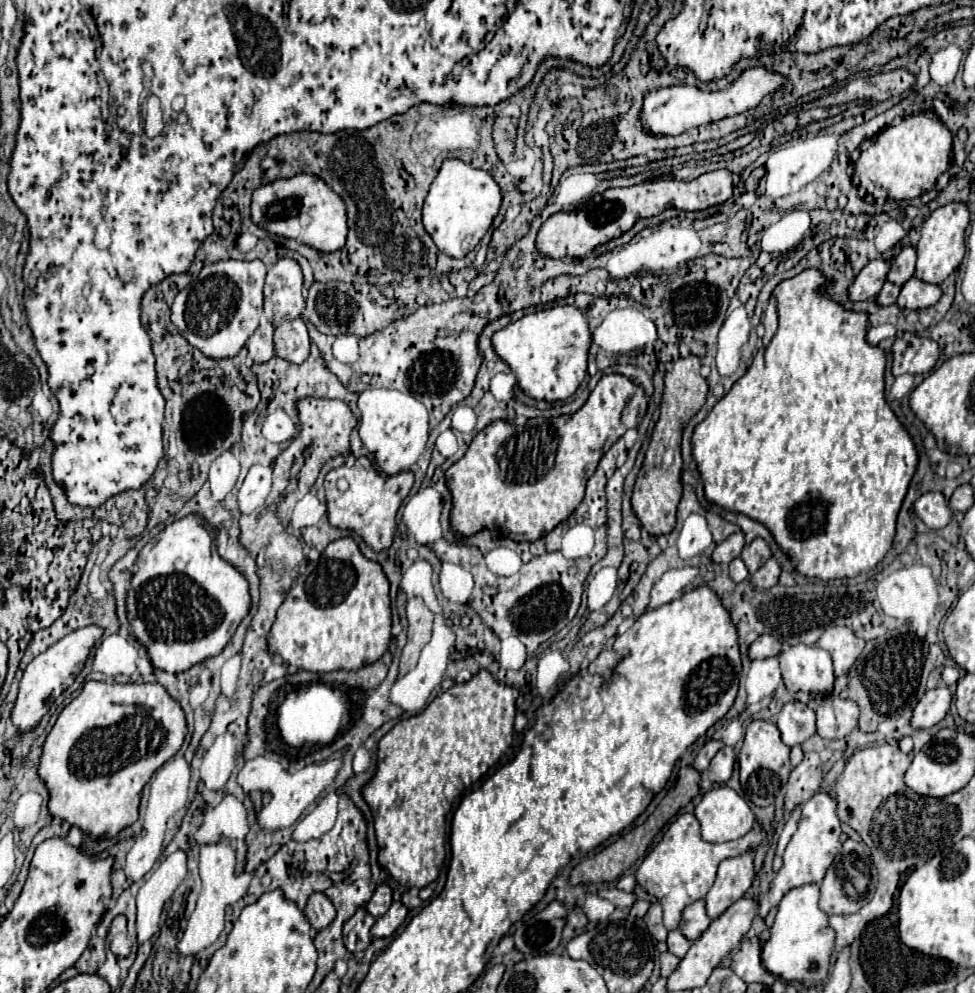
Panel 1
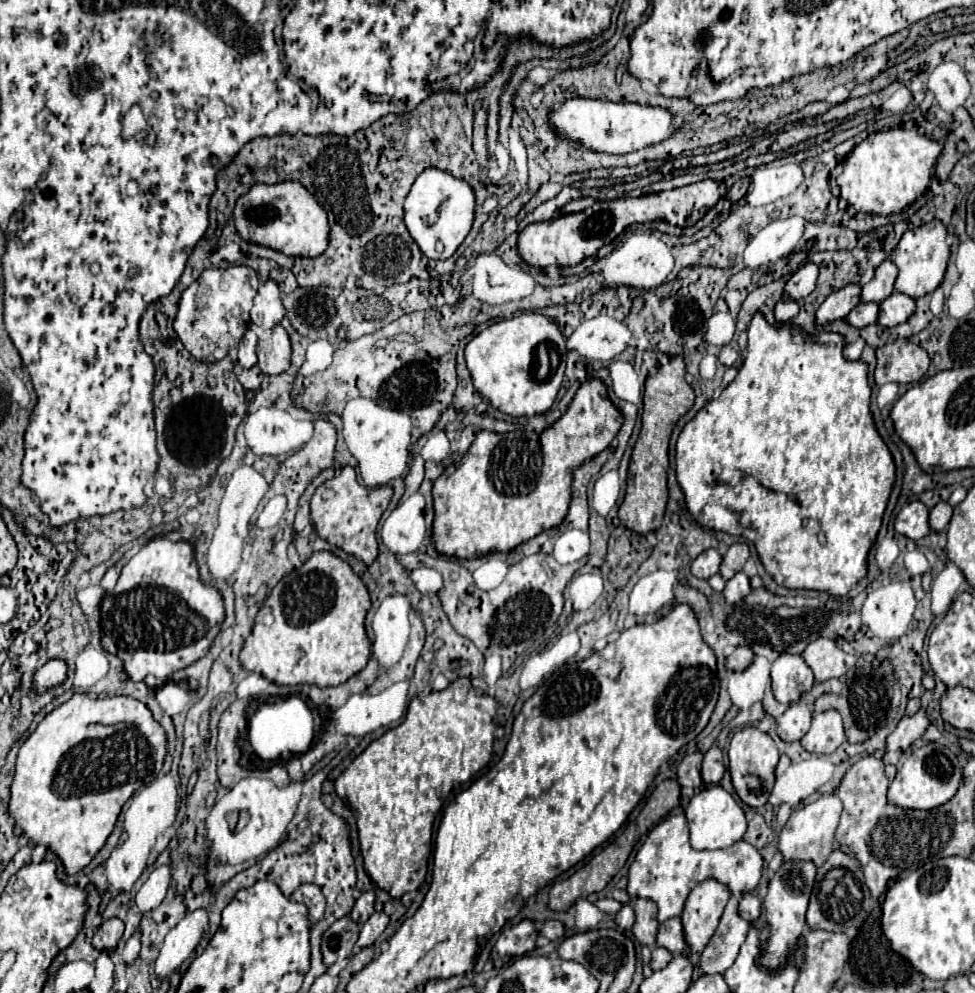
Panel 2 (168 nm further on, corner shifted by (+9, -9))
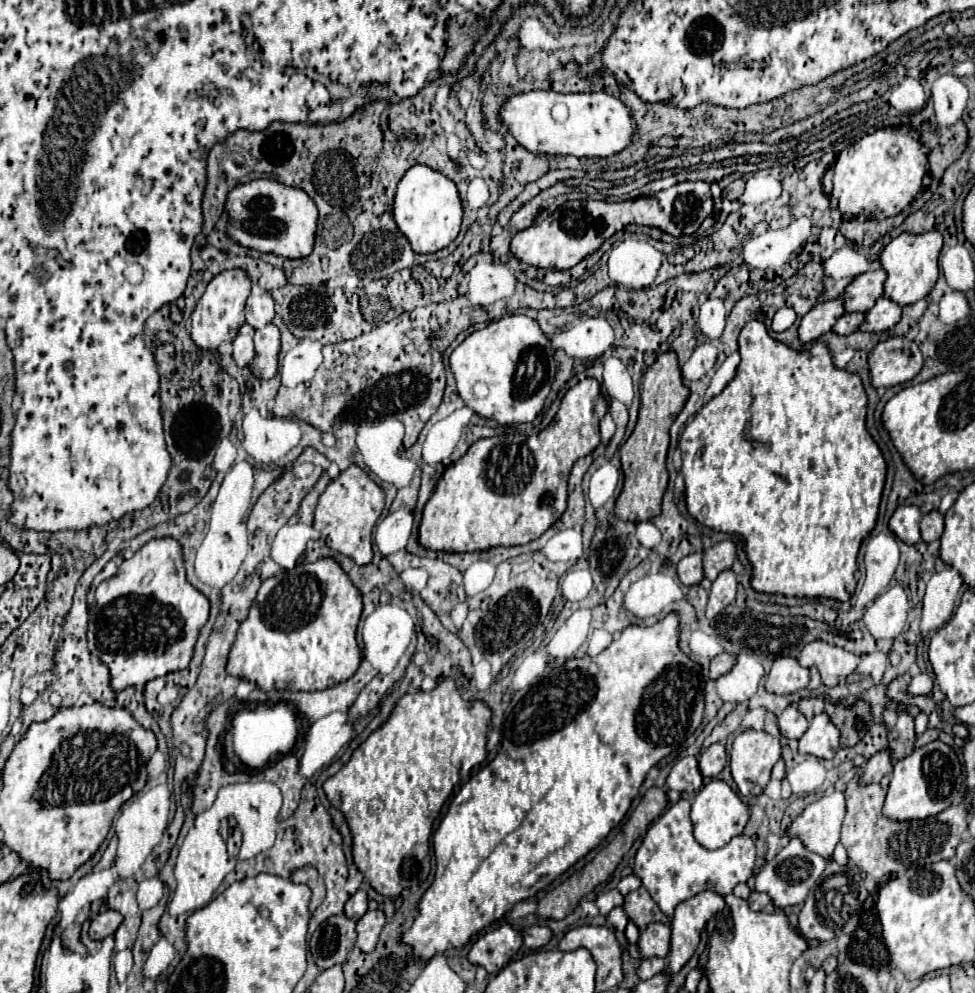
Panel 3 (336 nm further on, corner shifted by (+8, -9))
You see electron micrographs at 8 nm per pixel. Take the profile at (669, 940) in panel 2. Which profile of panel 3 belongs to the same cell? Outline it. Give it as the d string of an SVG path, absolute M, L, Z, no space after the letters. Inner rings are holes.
M654 922L640 934L640 956L642 958L666 958L670 954L670 924Z

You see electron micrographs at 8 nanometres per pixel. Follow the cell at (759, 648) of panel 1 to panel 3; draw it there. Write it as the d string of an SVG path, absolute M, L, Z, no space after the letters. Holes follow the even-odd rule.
M722 652L722 654L718 654L716 658L712 658L710 676L712 676L712 678L718 678L718 676L730 672L734 664L736 664L736 656L734 656L734 654L728 654L728 652Z

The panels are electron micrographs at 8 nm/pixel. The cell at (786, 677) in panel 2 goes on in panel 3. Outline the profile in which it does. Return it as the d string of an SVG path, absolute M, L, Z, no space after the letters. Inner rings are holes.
M776 658L772 670L766 676L766 690L772 694L794 694L808 686L810 670L800 666L796 658Z

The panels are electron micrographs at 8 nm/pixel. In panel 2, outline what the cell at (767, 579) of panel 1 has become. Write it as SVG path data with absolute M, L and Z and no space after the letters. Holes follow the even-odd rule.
M739 572L739 574L735 574L733 578L729 578L727 584L725 584L725 588L723 588L725 604L737 604L737 602L741 602L749 592L751 592L749 578L747 578L743 572Z

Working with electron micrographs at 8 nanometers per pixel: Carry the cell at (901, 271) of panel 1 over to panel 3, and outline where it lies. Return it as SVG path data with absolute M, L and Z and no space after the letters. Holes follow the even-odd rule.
M884 268L868 270L856 276L842 296L846 304L846 312L868 312L876 304L876 300L882 296L886 278L888 274Z

